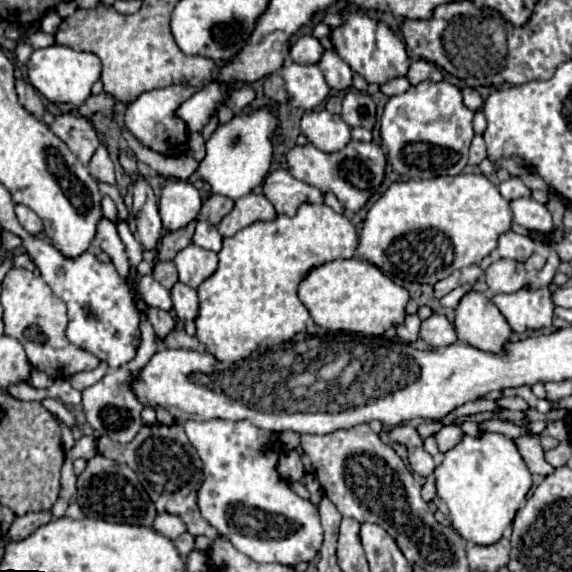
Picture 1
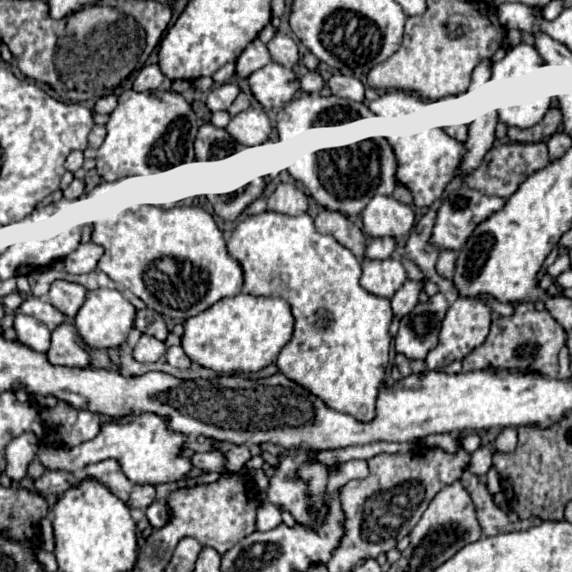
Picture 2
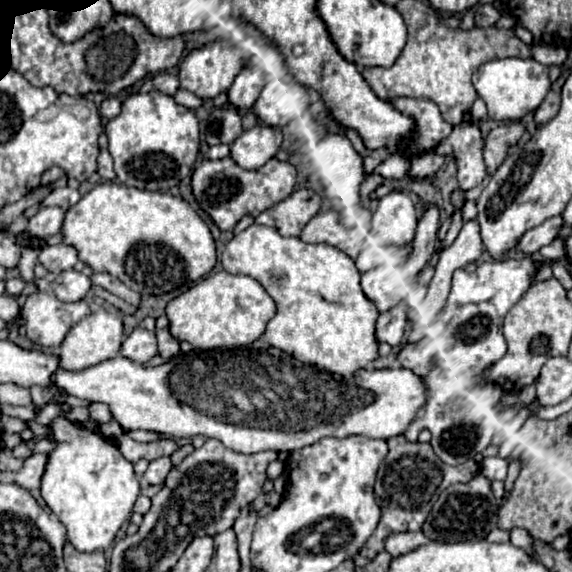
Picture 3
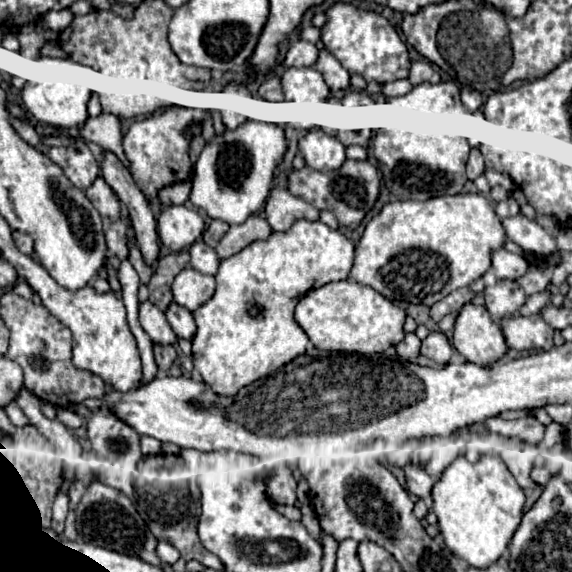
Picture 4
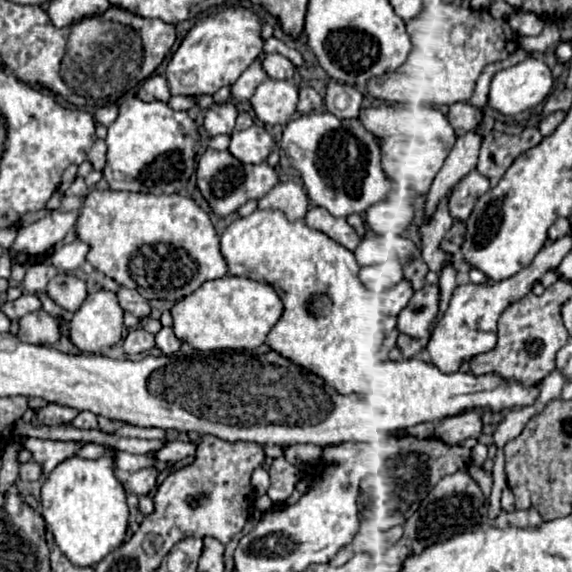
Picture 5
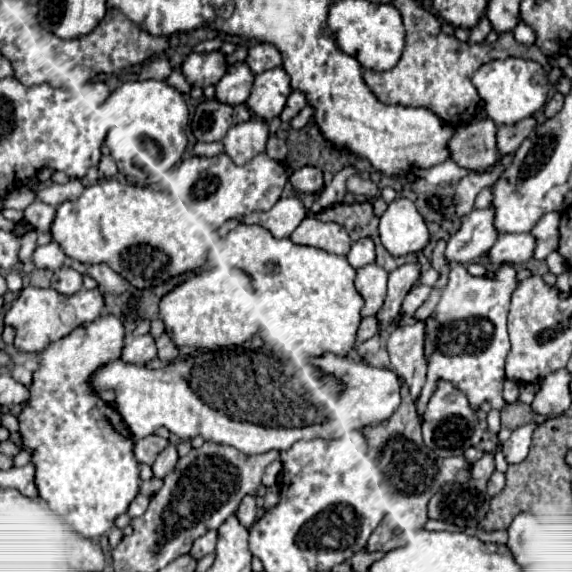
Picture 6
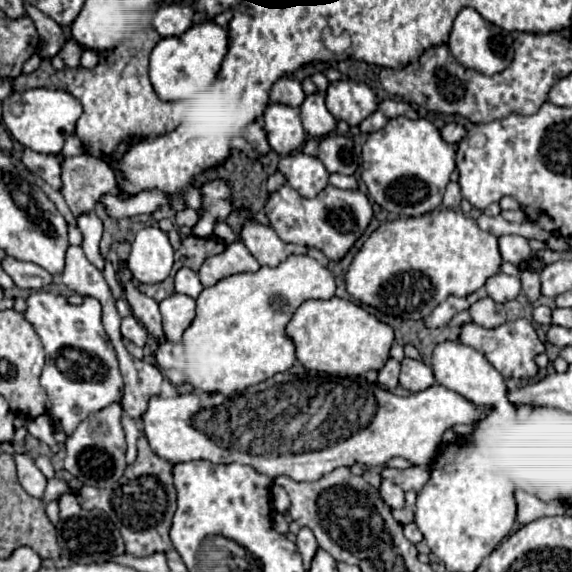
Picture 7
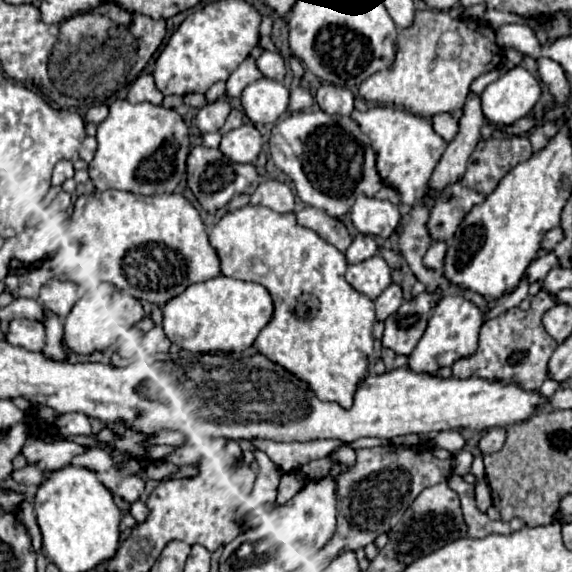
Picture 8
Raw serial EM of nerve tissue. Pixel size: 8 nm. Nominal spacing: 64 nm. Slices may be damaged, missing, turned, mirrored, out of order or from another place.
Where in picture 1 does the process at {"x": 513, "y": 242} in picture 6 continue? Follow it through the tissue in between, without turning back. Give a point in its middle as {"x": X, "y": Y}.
{"x": 28, "y": 220}

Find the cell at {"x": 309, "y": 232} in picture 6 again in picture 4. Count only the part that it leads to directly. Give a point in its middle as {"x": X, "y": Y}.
{"x": 255, "y": 229}

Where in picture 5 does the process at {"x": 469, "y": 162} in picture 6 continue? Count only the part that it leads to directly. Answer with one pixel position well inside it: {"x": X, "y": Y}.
{"x": 473, "y": 187}

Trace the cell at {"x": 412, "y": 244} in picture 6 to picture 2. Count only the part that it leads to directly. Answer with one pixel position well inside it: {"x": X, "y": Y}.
{"x": 384, "y": 217}

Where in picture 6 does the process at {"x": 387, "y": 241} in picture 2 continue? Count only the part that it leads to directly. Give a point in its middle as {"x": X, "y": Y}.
{"x": 363, "y": 253}

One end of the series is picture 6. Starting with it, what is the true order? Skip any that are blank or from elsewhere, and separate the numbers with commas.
6, 7, 3, 1, 4, 5, 8, 2

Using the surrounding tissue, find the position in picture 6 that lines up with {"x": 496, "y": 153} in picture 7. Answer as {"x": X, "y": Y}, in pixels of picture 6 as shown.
{"x": 62, "y": 123}

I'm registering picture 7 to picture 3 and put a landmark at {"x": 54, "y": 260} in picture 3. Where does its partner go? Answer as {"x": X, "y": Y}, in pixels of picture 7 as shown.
{"x": 503, "y": 289}

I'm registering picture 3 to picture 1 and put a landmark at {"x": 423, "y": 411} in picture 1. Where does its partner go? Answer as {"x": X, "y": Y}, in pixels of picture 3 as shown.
{"x": 152, "y": 425}

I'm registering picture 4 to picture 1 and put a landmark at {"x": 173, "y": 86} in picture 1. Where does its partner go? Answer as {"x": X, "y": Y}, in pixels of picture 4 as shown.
{"x": 169, "y": 108}

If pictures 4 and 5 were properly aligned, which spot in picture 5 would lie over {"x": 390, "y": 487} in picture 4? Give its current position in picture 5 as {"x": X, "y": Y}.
{"x": 173, "y": 483}

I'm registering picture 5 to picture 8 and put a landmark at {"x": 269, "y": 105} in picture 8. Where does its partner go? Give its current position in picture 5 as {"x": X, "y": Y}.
{"x": 278, "y": 105}

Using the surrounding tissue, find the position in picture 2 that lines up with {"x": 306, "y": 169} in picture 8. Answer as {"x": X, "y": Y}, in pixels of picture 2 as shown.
{"x": 320, "y": 174}

